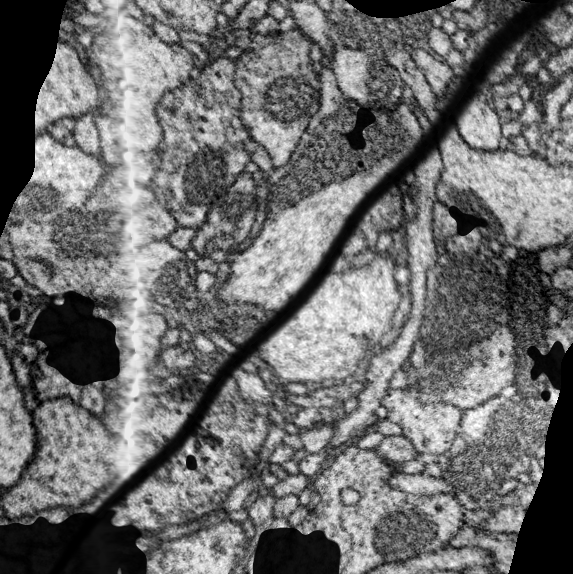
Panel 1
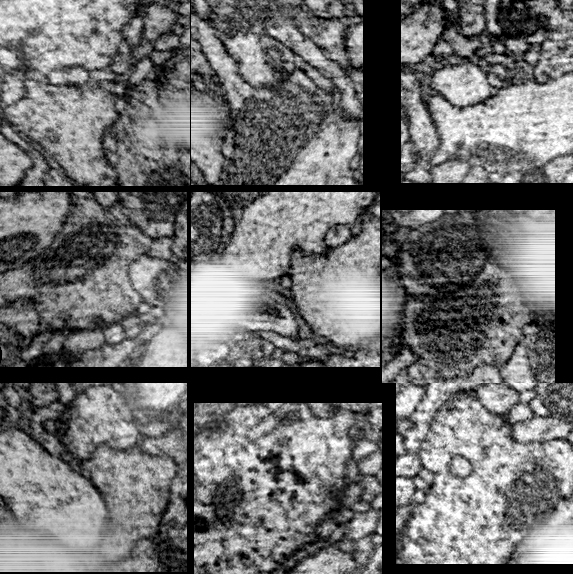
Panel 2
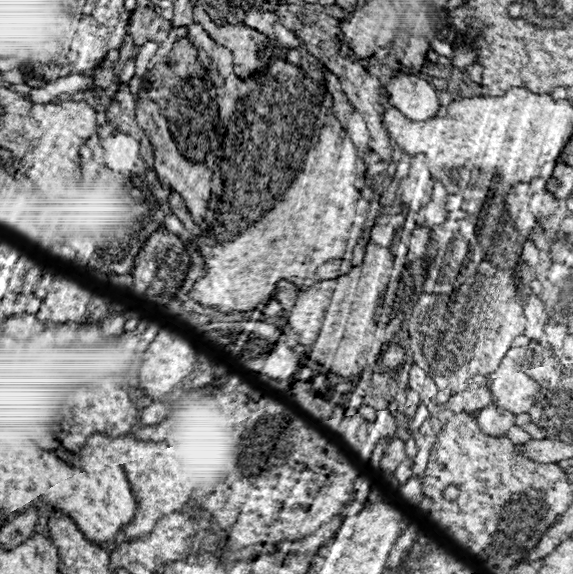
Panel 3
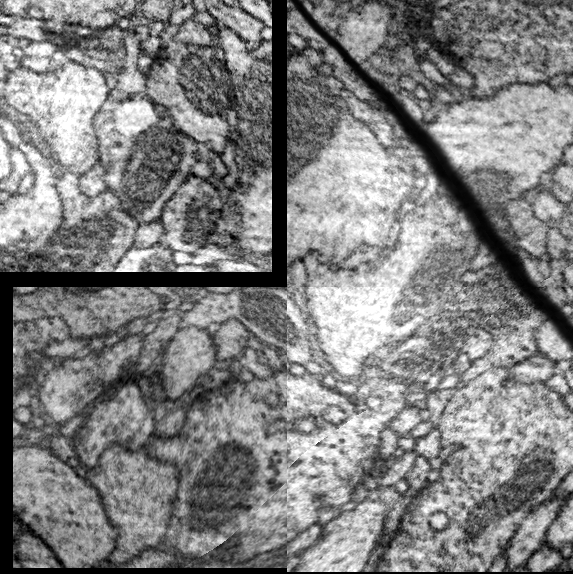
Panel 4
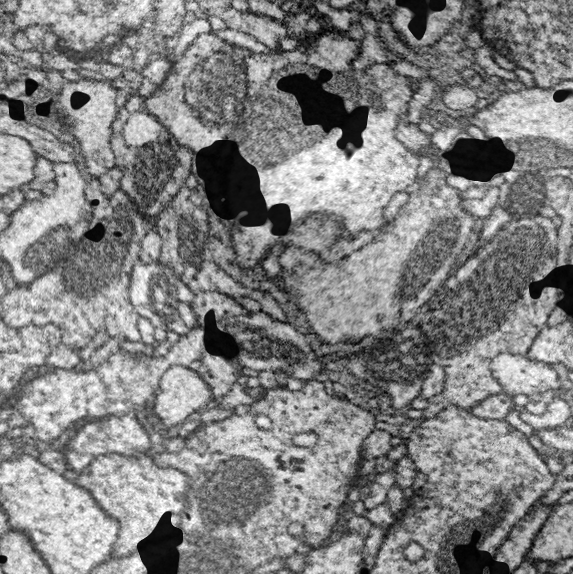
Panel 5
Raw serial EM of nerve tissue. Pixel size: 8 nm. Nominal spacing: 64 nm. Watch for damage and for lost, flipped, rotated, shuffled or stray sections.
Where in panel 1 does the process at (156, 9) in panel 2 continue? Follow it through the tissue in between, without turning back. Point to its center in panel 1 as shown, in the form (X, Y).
(257, 8)

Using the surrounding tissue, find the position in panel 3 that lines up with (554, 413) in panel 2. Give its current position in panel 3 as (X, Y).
(543, 437)

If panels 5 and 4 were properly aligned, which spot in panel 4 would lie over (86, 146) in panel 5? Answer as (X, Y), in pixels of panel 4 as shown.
(71, 134)

